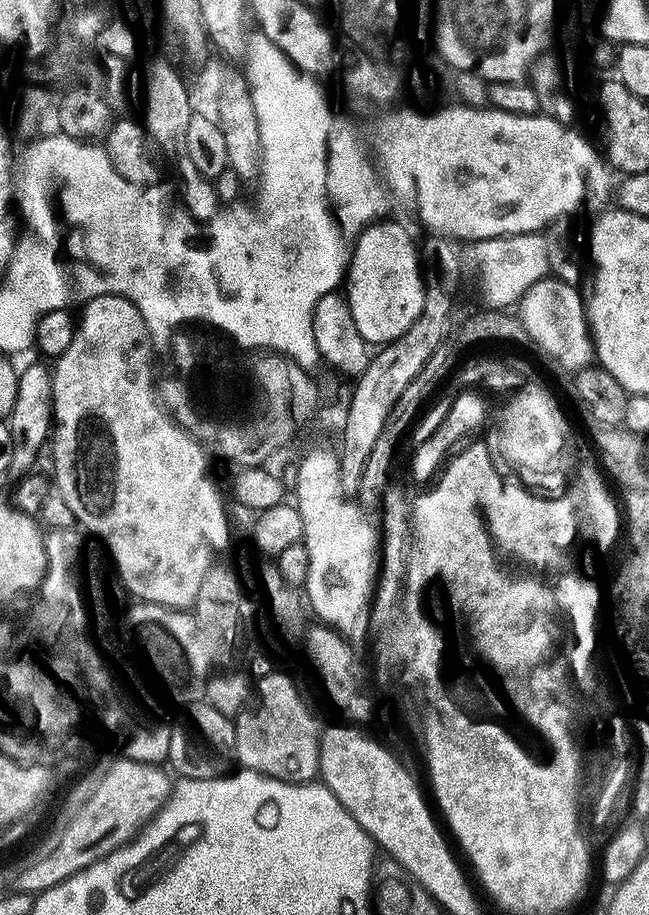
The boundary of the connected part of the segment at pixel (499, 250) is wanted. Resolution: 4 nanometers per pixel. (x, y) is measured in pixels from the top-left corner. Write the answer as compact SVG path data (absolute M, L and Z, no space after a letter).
M524 232L522 235L501 236L494 239L475 240L467 245L464 252L465 265L476 272L480 286L481 302L487 309L509 309L517 305L521 296L528 292L530 286L545 279L552 268L550 244L543 233Z

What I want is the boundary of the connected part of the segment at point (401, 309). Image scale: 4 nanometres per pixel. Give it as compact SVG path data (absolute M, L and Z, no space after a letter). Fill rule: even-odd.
M377 222L361 234L348 264L346 295L354 326L369 346L383 346L398 339L422 314L424 274L422 252L404 224Z

